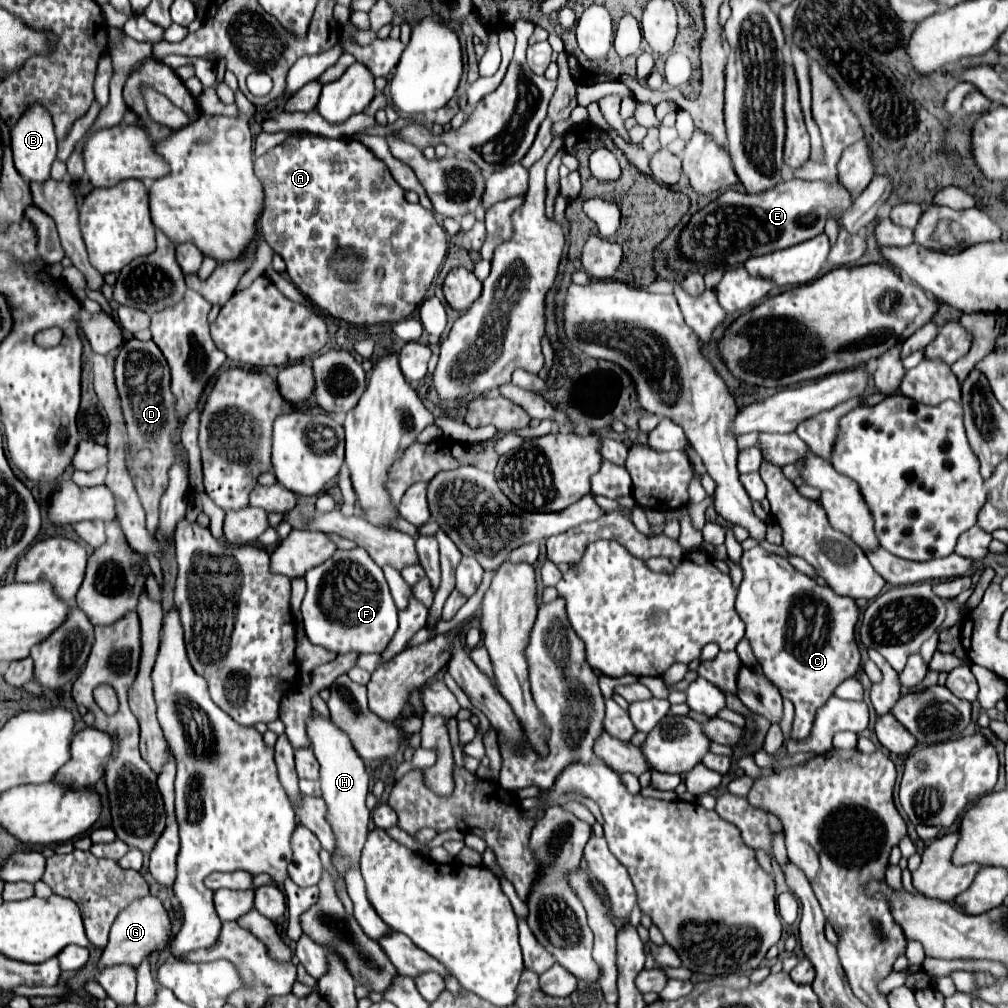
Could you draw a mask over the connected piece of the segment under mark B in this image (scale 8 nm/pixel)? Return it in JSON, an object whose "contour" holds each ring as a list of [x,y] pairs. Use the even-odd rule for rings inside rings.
{"contour":[[[32,104],[26,114],[18,120],[18,124],[12,128],[12,152],[14,152],[14,164],[22,178],[28,182],[46,182],[50,180],[50,170],[56,160],[56,136],[50,114],[40,106]]]}

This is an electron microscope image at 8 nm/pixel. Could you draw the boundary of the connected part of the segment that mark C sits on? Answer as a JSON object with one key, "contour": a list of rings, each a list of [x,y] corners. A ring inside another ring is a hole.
{"contour":[[[754,546],[742,554],[744,580],[736,598],[736,610],[746,624],[746,636],[758,658],[762,672],[780,688],[784,698],[790,698],[796,716],[792,724],[792,738],[804,738],[812,730],[816,710],[834,694],[834,688],[846,678],[854,676],[860,666],[858,642],[854,638],[854,626],[858,620],[858,606],[852,598],[836,596],[828,586],[820,586],[814,578],[798,572],[790,562],[778,554],[768,554],[764,548]]]}

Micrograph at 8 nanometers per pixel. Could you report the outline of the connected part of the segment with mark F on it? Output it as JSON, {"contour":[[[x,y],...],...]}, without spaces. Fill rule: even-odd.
{"contour":[[[360,546],[354,550],[338,550],[324,564],[308,570],[304,574],[304,580],[308,584],[308,590],[302,600],[302,618],[306,636],[312,644],[318,644],[334,654],[380,654],[388,646],[394,632],[398,630],[398,608],[388,590],[382,568],[368,556],[366,550],[362,550]]]}

